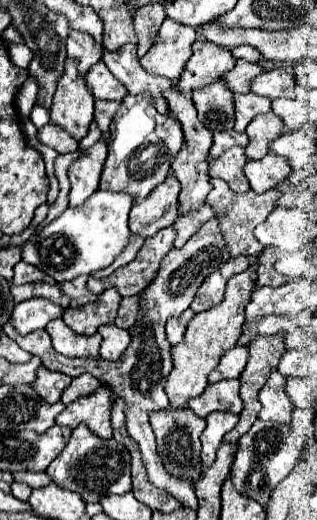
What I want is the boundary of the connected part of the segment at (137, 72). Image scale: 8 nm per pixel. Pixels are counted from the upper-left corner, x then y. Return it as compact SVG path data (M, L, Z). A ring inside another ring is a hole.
M126 43L126 45L122 45L122 49L118 49L114 53L104 51L102 61L114 73L114 77L128 89L130 95L148 91L154 97L154 107L158 109L158 113L162 113L162 115L166 113L166 99L164 99L162 91L178 89L178 85L176 85L176 81L170 81L166 77L146 73L140 67L140 59L136 55L134 43Z

